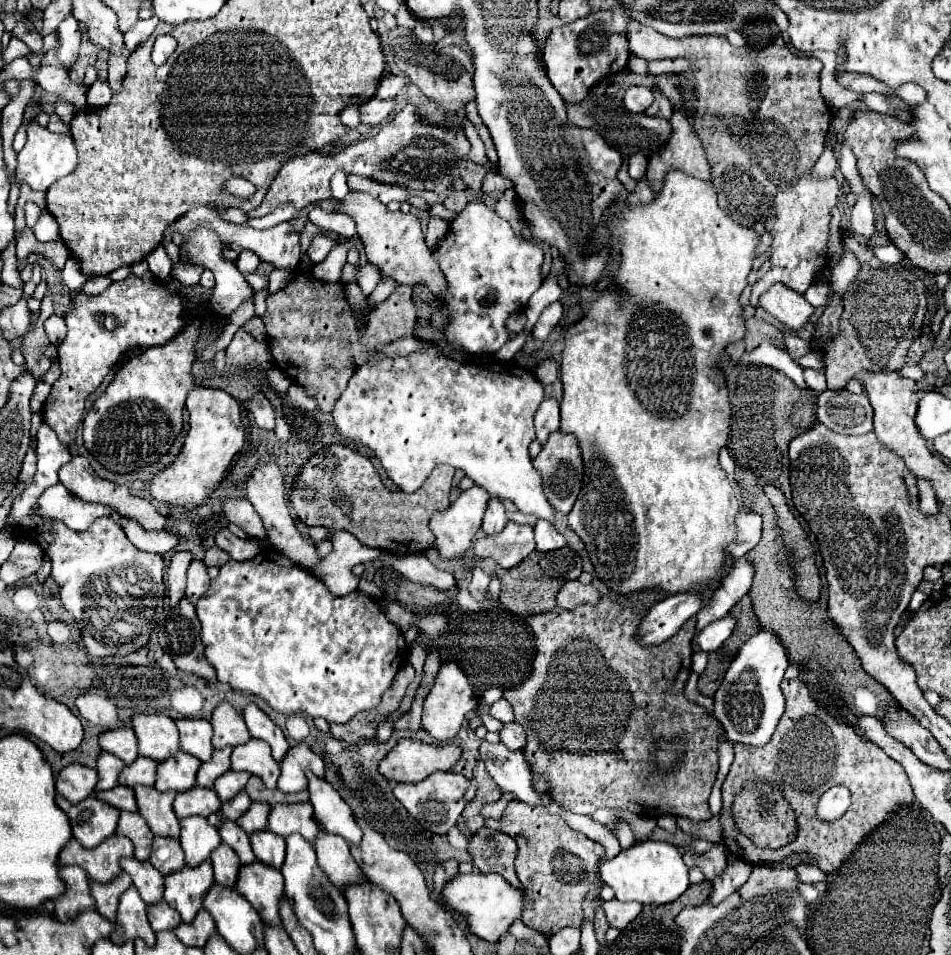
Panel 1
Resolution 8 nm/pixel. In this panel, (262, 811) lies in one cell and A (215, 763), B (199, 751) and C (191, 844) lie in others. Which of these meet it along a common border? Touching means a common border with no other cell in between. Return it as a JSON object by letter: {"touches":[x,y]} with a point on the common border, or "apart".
{"A":"apart","B":"apart","C":"apart"}

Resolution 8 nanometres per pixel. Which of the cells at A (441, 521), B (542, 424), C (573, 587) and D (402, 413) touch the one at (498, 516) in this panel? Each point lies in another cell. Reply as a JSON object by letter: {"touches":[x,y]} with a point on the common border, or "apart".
{"A":{"touches":[484,512]},"B":"apart","C":"apart","D":{"touches":[497,497]}}

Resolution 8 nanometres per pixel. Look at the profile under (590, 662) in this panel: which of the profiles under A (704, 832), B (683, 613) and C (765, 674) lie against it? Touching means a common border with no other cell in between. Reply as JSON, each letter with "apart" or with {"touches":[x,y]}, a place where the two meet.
{"A":{"touches":[694,821]},"B":{"touches":[661,642]},"C":{"touches":[719,723]}}

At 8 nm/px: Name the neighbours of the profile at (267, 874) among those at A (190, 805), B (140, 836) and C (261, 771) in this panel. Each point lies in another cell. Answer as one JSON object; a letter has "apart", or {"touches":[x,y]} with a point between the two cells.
{"A":"apart","B":"apart","C":"apart"}

